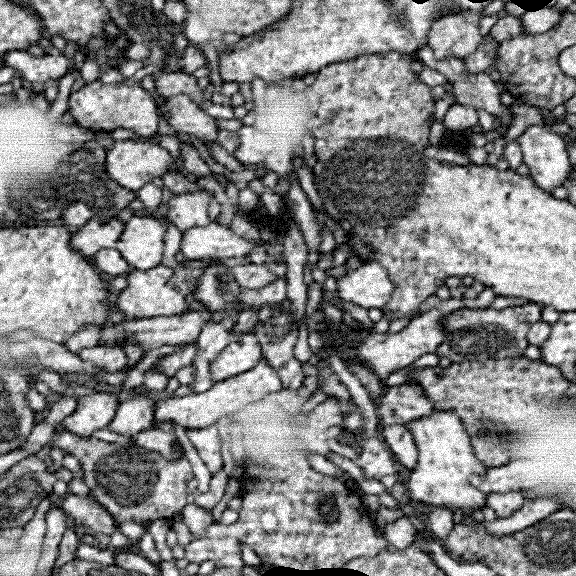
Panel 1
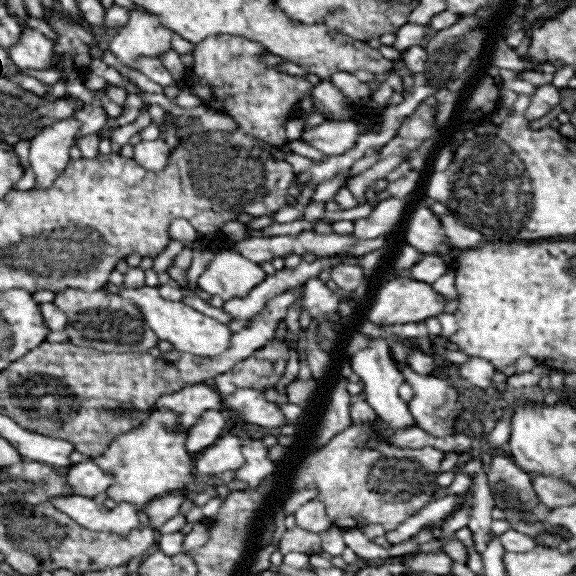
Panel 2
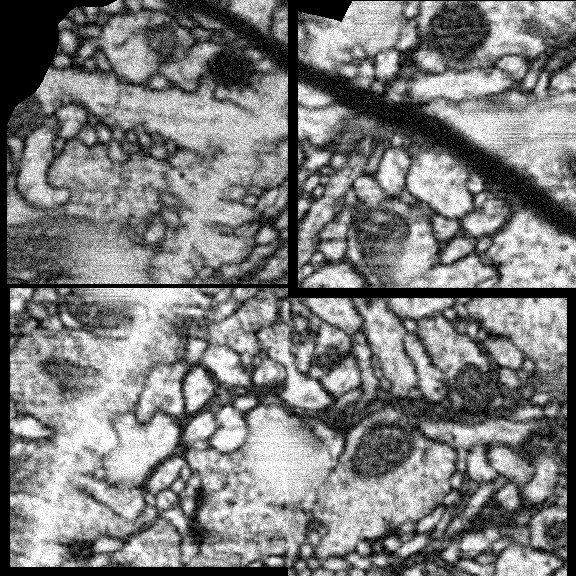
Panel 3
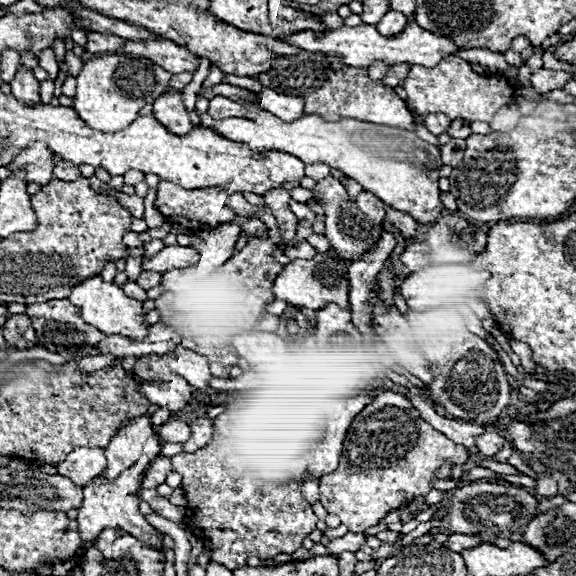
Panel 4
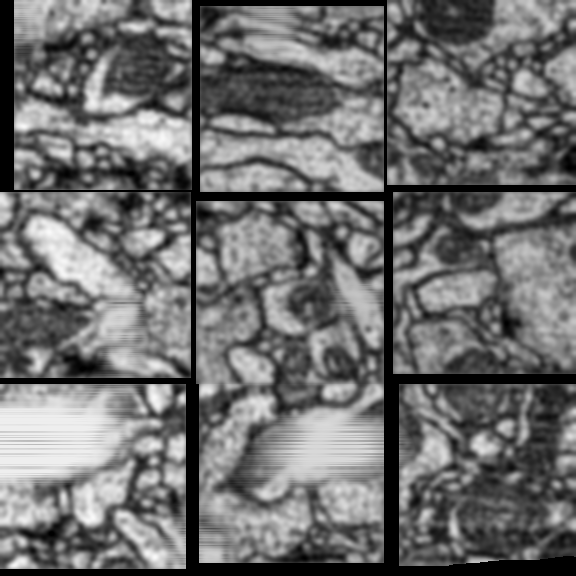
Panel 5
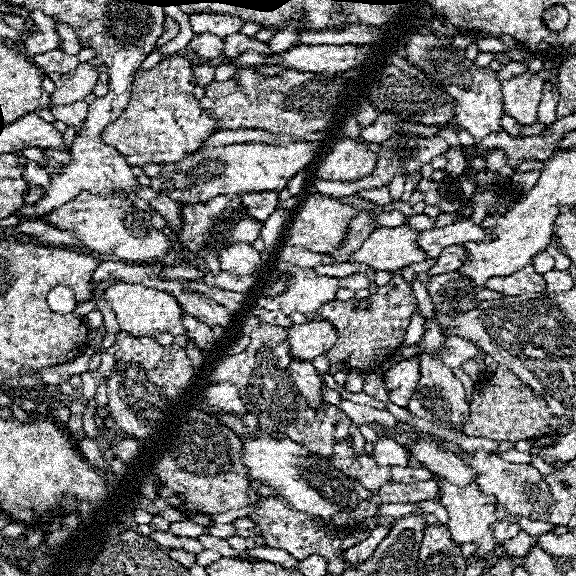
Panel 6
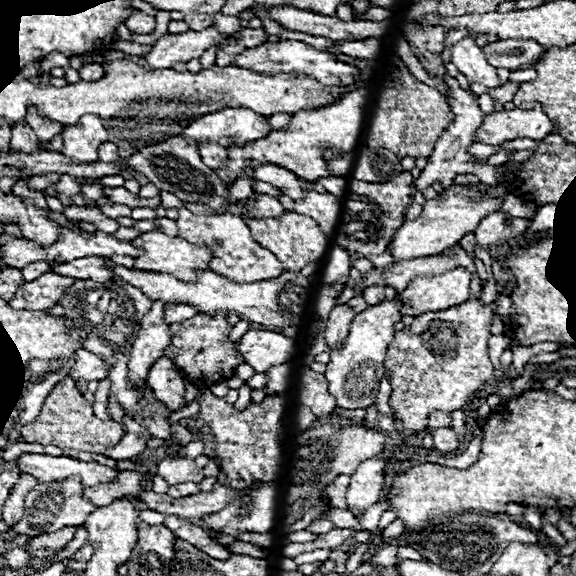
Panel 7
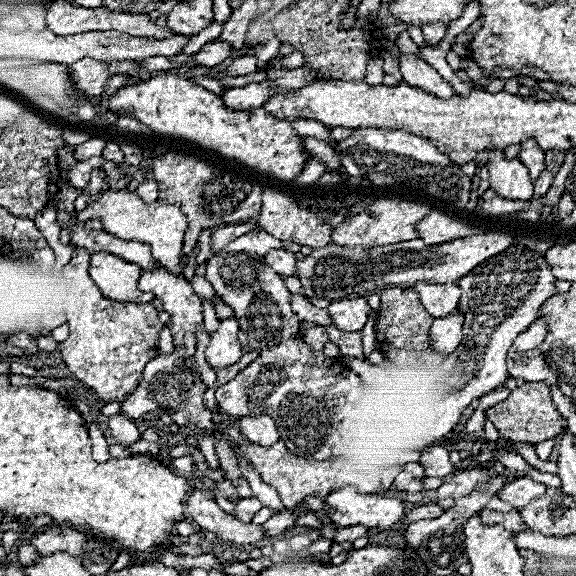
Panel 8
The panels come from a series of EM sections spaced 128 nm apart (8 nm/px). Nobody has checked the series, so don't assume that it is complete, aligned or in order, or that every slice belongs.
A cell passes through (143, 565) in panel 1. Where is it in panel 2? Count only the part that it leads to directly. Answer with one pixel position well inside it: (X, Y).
(439, 563)

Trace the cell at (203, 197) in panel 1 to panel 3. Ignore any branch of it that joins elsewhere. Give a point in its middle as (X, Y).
(393, 247)

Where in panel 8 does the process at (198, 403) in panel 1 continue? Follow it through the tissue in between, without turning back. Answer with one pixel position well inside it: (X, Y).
(349, 315)

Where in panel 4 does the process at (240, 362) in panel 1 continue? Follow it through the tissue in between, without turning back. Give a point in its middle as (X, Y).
(337, 338)

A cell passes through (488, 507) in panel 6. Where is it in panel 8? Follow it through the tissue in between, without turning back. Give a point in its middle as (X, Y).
(497, 570)

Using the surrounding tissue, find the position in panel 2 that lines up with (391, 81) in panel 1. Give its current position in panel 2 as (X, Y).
(213, 69)

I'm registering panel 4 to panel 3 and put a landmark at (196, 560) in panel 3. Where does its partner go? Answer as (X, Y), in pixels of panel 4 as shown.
(187, 561)

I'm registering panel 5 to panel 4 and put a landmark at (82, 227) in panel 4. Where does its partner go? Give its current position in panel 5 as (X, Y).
(86, 203)

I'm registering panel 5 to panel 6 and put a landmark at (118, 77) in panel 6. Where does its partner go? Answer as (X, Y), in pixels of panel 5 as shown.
(468, 63)

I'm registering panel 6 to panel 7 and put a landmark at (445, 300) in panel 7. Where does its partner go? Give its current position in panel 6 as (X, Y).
(129, 315)

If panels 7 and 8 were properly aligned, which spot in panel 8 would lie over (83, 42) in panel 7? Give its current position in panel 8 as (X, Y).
(496, 54)

